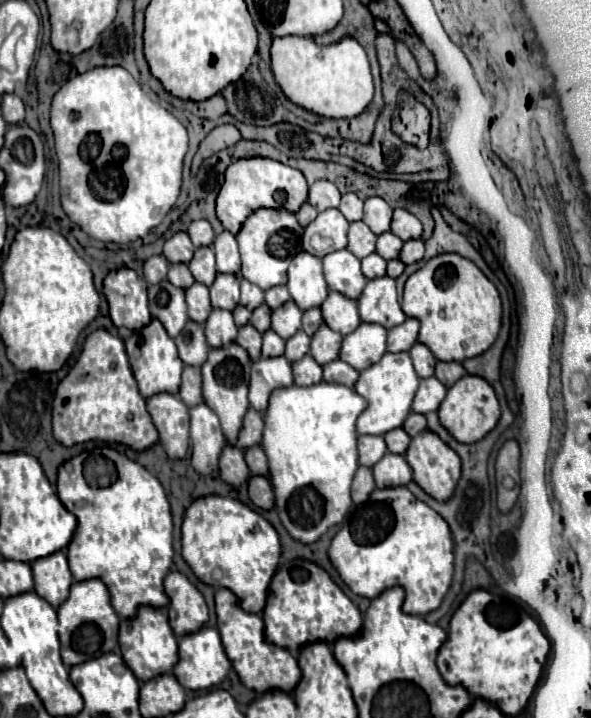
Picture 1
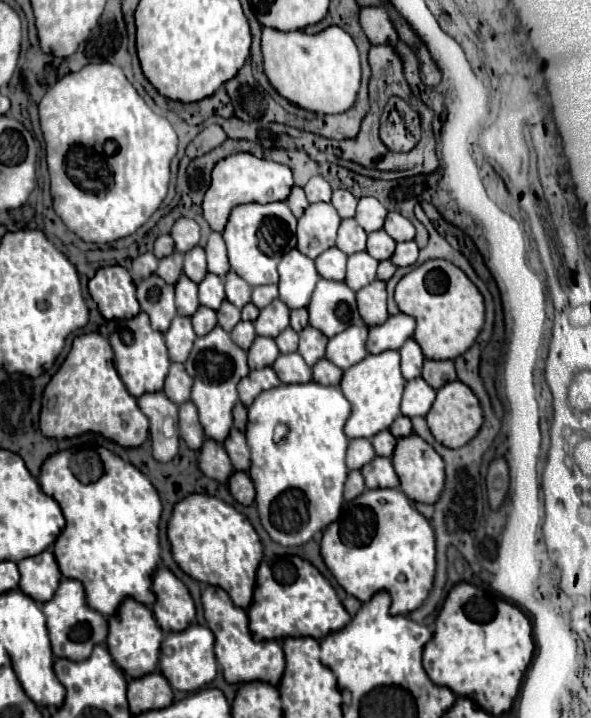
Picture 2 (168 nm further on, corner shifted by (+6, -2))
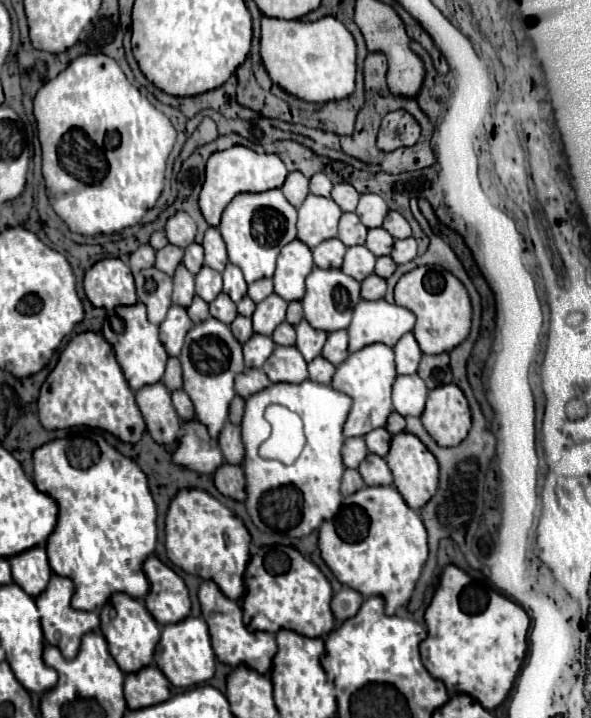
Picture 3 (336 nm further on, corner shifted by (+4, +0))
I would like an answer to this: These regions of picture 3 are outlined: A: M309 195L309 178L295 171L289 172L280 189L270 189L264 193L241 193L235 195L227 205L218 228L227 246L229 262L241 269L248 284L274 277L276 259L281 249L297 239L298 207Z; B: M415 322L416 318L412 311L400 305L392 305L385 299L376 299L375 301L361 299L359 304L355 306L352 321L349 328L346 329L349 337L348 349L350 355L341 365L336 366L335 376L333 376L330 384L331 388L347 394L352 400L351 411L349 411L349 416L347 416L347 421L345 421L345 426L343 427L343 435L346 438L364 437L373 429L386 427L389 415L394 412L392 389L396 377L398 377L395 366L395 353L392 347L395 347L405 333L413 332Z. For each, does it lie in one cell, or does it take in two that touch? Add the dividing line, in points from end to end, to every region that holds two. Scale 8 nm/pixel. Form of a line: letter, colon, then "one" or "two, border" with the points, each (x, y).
A: two, border (280, 187), (282, 194), (297, 208)
B: two, border (391, 348), (383, 342), (374, 342), (350, 353)

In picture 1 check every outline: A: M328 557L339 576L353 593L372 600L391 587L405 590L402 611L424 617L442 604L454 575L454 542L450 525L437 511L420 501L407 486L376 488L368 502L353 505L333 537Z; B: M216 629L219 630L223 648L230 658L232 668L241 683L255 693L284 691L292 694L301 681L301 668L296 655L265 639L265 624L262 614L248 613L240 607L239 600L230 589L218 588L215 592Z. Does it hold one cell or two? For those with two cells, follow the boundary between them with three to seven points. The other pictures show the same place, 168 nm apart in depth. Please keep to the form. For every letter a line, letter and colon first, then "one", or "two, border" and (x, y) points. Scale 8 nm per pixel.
A: one
B: one

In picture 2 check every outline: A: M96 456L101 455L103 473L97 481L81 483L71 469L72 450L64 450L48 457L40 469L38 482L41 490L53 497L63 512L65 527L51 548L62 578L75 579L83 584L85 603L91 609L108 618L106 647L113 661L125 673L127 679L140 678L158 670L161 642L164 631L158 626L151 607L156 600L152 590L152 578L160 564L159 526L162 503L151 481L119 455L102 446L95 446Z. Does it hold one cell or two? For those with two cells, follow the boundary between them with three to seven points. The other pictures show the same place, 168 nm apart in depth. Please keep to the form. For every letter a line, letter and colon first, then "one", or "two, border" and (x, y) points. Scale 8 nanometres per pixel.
A: two, border (150, 607), (130, 596), (126, 596), (119, 603), (116, 610), (107, 617)

